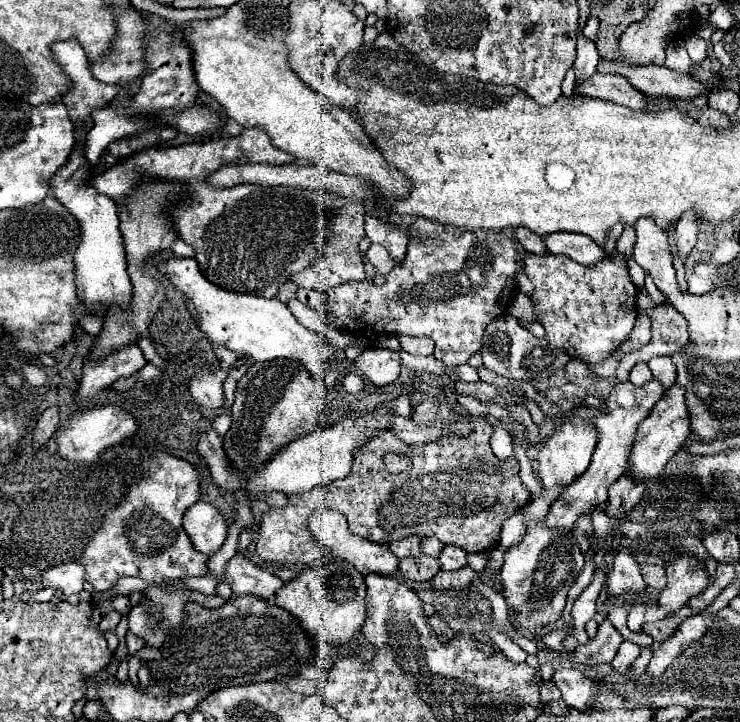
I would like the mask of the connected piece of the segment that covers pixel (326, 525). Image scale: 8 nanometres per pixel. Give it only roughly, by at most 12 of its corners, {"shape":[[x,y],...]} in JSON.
{"shape":[[344,514],[310,516],[312,540],[360,574],[392,574],[398,558],[386,544],[354,536]]}

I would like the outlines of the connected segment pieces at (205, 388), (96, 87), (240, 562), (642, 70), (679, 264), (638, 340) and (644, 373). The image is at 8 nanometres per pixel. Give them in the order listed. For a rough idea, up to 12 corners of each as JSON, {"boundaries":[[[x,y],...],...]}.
{"boundaries":[[[202,370],[190,382],[196,404],[216,410],[224,404],[226,370]],[[76,40],[56,42],[54,60],[72,80],[62,94],[78,142],[92,126],[90,112],[116,96],[88,68]],[[236,554],[224,578],[236,596],[270,600],[282,580]],[[598,62],[598,72],[626,76],[646,96],[706,94],[692,76],[664,66]],[[673,258],[676,279],[683,292],[688,290],[685,279],[685,258]],[[638,312],[630,338],[620,352],[634,352],[650,342],[650,318]],[[646,362],[630,372],[630,382],[642,386],[652,380],[652,372]]]}

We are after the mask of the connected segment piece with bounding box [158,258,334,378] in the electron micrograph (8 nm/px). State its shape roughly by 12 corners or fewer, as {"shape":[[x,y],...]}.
{"shape":[[196,258],[158,270],[216,346],[292,358],[324,378],[326,340],[276,298],[206,282]]}

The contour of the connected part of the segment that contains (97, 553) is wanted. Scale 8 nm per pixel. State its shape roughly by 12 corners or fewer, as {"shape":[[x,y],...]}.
{"shape":[[164,452],[78,558],[96,592],[122,576],[208,576],[182,528],[198,470]]}

